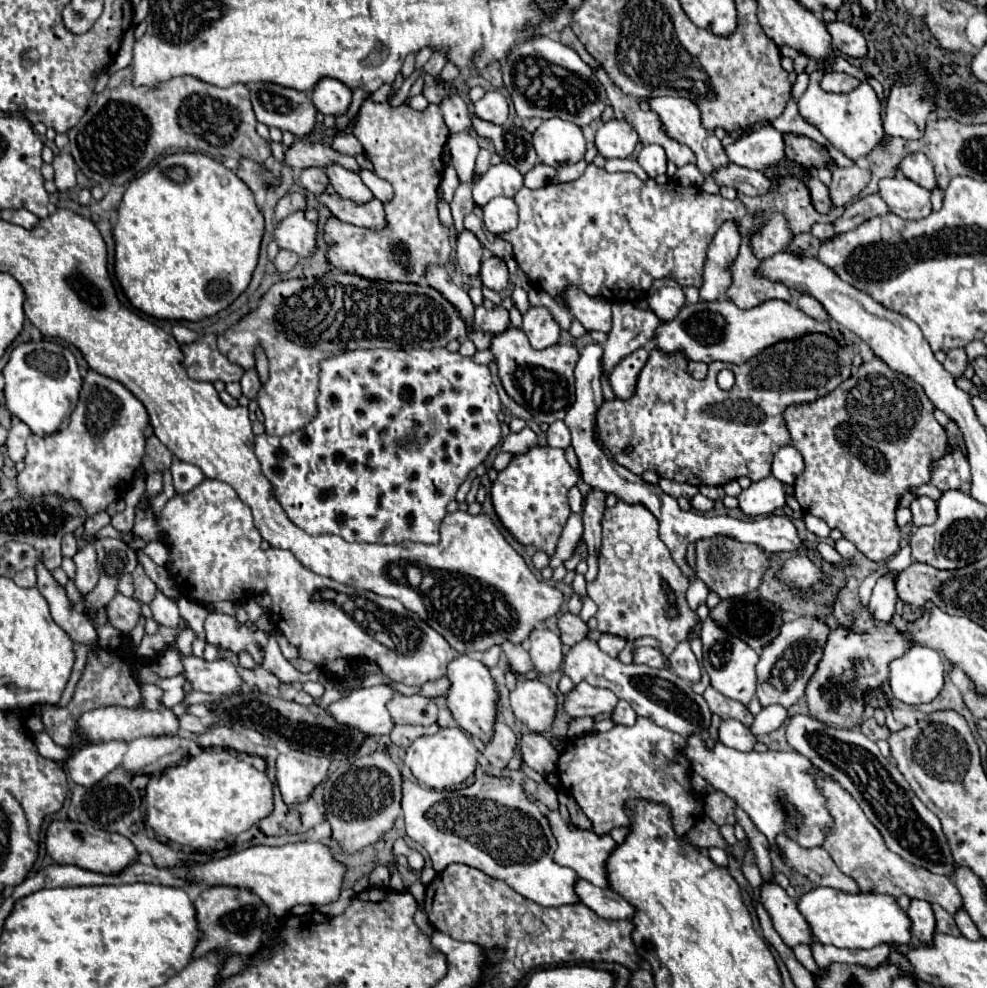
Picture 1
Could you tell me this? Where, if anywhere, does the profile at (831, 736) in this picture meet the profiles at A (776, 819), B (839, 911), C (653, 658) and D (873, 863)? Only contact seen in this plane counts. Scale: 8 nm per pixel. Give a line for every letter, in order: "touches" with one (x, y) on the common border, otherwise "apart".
A: touches (804, 756)
B: apart
C: apart
D: touches (881, 833)

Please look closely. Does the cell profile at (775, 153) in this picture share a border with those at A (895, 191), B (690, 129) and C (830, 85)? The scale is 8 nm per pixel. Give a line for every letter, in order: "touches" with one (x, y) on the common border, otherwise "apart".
A: apart
B: touches (725, 154)
C: apart

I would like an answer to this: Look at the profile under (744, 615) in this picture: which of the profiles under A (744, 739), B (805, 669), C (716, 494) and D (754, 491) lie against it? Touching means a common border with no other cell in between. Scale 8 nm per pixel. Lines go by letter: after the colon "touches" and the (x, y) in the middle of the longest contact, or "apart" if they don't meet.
A: apart
B: touches (771, 639)
C: apart
D: apart

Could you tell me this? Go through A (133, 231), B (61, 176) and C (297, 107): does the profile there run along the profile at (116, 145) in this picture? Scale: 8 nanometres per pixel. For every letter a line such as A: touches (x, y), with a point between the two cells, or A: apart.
A: touches (175, 150)
B: touches (72, 159)
C: touches (251, 103)

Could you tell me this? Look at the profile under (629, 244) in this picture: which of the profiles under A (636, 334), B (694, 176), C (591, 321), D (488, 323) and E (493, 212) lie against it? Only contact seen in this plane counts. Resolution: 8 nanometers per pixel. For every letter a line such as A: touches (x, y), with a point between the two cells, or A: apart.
A: touches (623, 300)
B: touches (686, 185)
C: touches (583, 292)
D: apart
E: touches (517, 221)

